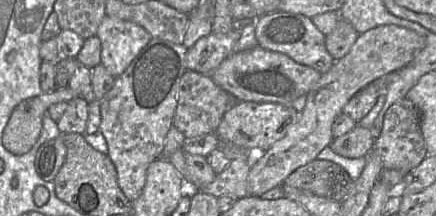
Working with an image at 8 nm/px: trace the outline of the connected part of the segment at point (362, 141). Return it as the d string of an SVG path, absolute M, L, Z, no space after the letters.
M357 124L348 133L334 138L330 148L336 154L345 158L366 157L373 149L374 139L368 128Z

